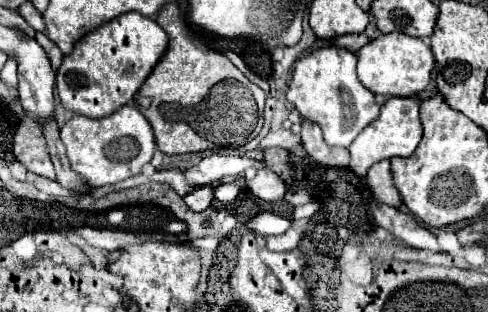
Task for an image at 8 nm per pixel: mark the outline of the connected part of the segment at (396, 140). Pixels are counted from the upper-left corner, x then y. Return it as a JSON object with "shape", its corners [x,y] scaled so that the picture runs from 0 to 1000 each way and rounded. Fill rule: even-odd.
{"shape":[[[803,311],[783,349],[779,349],[779,375],[770,388],[762,388],[762,401],[754,401],[738,439],[730,439],[730,452],[717,465],[717,535],[734,554],[746,561],[754,548],[758,529],[766,529],[770,516],[783,510],[803,510],[803,503],[836,503],[840,490],[848,490],[848,478],[857,471],[861,446],[865,446],[865,401],[861,401],[861,375],[857,375],[857,349],[861,337],[840,317],[840,311]]]}

